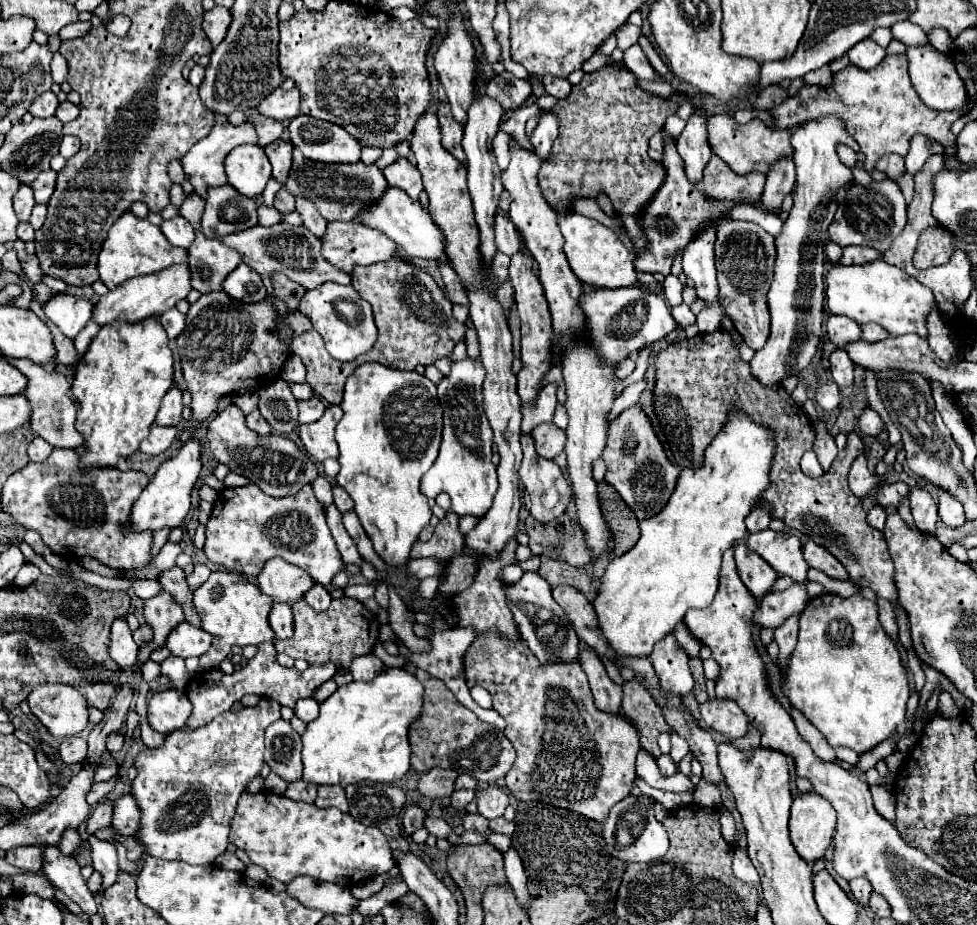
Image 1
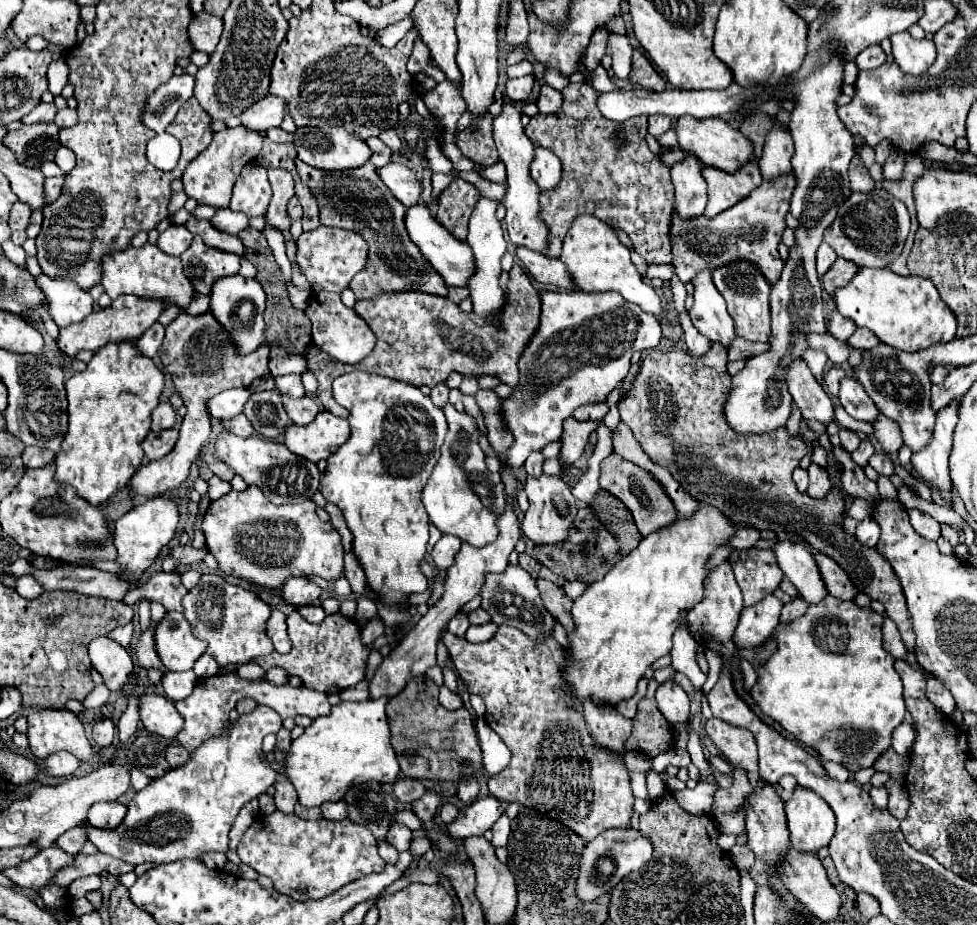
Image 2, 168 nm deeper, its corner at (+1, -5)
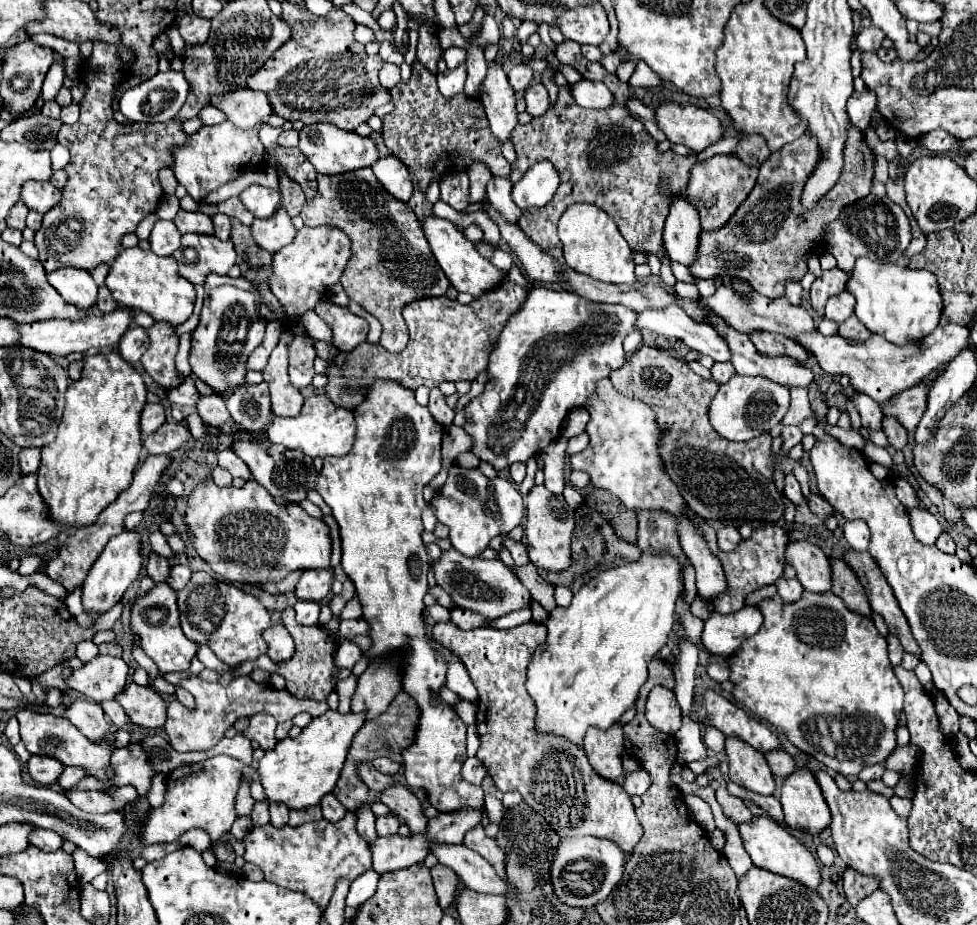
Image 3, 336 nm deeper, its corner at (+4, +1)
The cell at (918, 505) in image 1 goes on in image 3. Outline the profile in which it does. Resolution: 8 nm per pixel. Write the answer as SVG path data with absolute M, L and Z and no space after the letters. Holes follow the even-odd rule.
M918 507L910 509L908 515L910 515L910 523L912 523L912 531L914 531L916 539L926 545L936 543L938 535L942 533L942 525L938 523L938 519L930 511L924 511Z

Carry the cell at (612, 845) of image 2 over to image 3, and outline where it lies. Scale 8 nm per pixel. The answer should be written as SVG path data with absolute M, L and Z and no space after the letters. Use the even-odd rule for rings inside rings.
M590 835L562 839L556 849L556 857L552 861L552 883L558 897L572 907L584 907L584 909L596 907L610 895L614 885L620 881L624 865L628 861L626 855L628 853L610 839Z

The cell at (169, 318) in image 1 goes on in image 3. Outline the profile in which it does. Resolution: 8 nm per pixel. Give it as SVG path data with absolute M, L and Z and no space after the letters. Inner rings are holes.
M132 325L120 339L120 345L118 345L118 351L120 355L128 361L128 363L138 363L142 353L148 349L150 345L150 337L148 337L148 331L140 325Z

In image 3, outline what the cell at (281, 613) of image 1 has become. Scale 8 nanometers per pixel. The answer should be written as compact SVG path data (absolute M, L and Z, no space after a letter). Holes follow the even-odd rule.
M272 625L264 631L264 641L268 643L268 655L272 661L286 661L294 653L294 641L284 625Z

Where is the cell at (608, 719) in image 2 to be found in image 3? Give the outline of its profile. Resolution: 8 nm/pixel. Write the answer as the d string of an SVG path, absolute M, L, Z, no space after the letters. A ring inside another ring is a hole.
M614 723L608 729L590 727L584 737L584 749L590 765L594 765L598 775L610 781L618 781L622 777L624 733L620 723Z

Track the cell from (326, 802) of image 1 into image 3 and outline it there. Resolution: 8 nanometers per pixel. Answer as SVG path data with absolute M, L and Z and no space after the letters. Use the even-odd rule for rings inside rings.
M328 793L326 797L322 797L320 807L322 807L324 819L328 819L330 823L334 823L334 821L338 821L338 819L342 819L346 815L346 807L332 793Z

